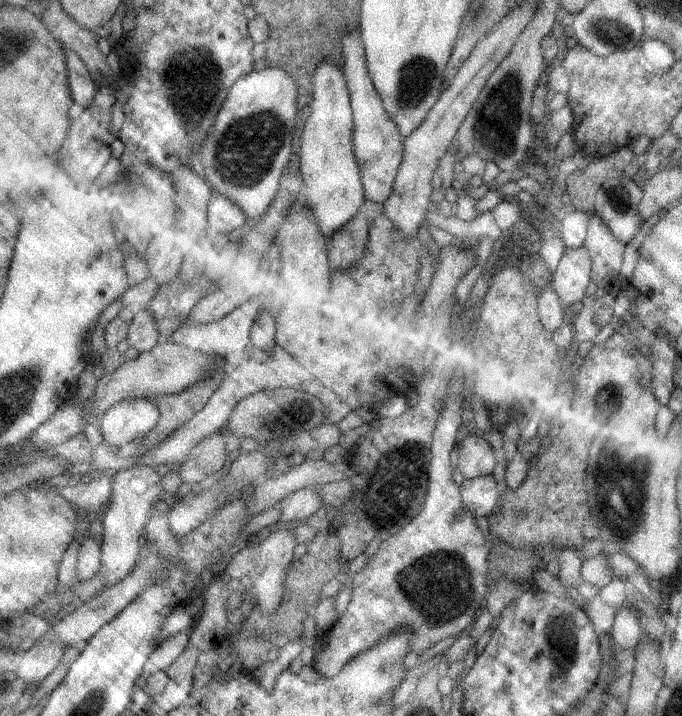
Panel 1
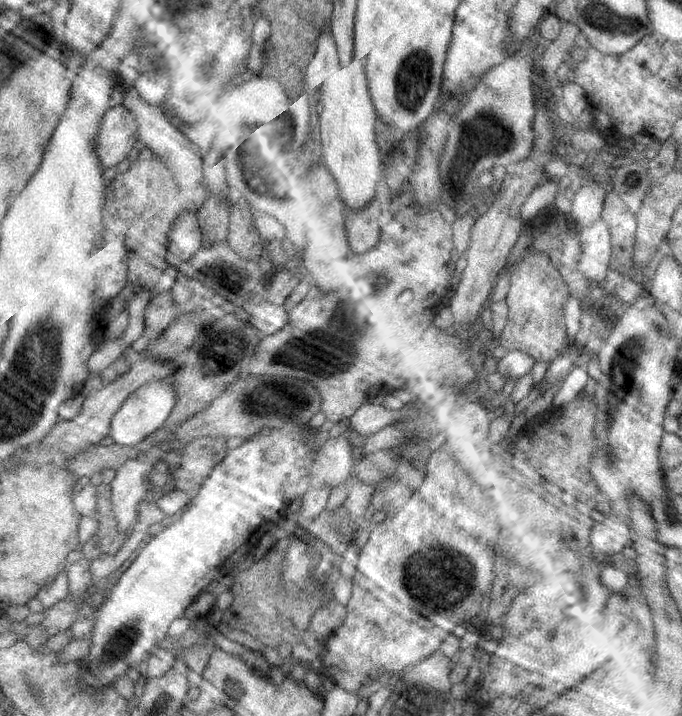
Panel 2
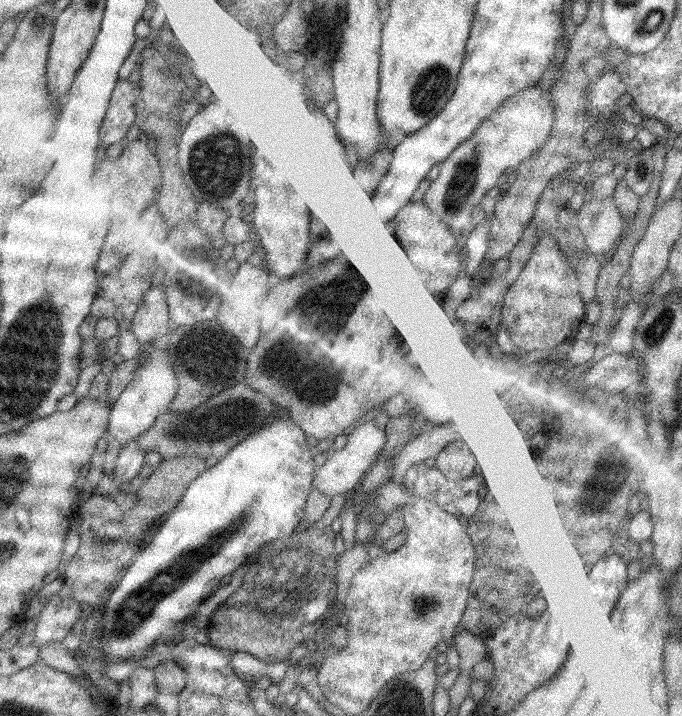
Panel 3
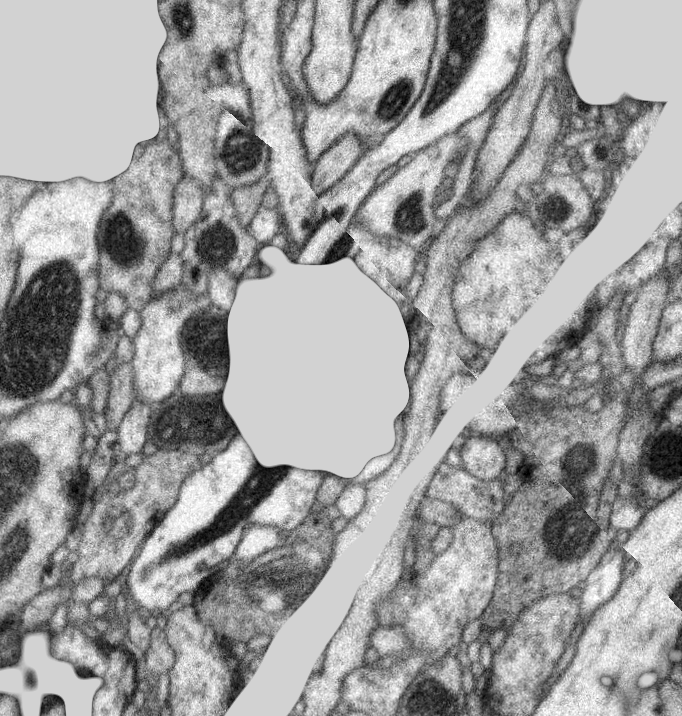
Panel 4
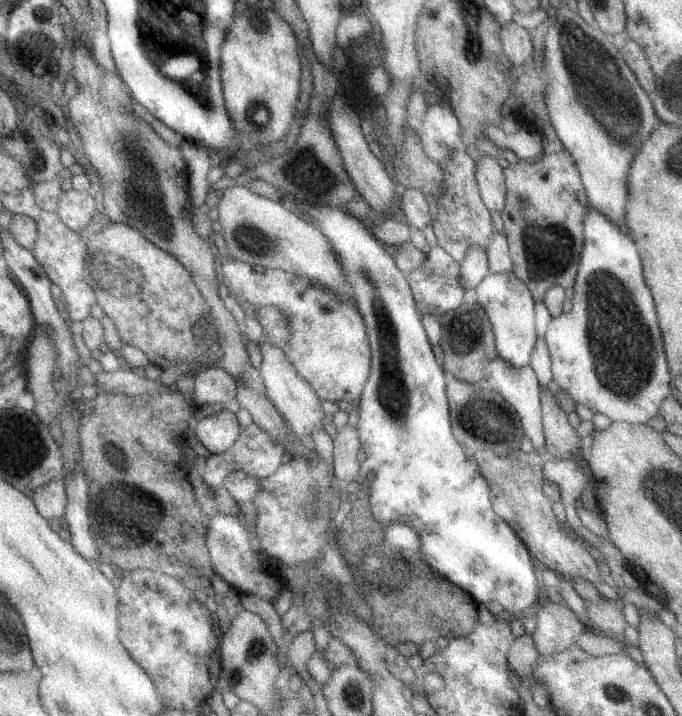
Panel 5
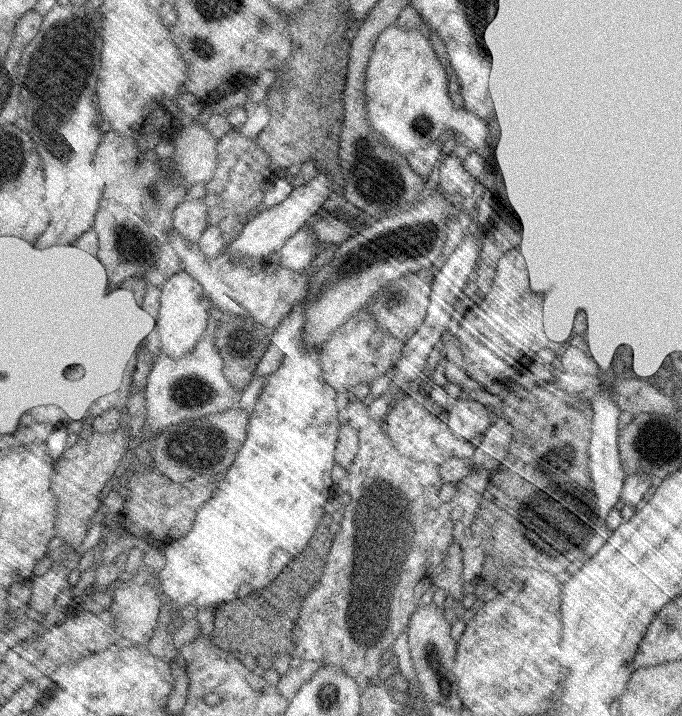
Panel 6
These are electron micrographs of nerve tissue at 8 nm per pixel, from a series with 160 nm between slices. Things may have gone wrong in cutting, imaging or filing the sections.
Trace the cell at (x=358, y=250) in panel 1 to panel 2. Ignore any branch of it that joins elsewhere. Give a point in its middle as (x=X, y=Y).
(x=364, y=226)

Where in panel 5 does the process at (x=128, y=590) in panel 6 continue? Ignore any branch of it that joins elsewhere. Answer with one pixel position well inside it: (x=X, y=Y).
(x=555, y=625)

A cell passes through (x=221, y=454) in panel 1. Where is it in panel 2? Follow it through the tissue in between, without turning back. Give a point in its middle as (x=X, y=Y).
(x=203, y=455)

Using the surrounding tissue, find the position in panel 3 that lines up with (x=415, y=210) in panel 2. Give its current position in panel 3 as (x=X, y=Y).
(x=419, y=196)

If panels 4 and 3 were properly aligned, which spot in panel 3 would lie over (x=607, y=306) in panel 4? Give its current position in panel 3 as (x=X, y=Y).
(x=609, y=291)

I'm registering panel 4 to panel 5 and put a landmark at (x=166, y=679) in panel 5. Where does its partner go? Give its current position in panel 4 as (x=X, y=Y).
(x=532, y=704)

